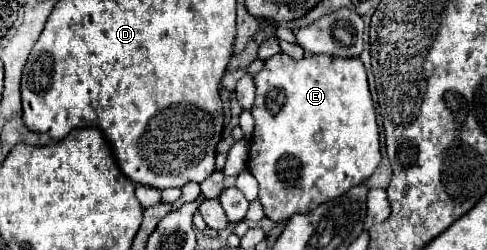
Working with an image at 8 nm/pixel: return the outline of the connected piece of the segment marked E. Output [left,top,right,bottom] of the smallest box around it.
[248,52,382,222]

